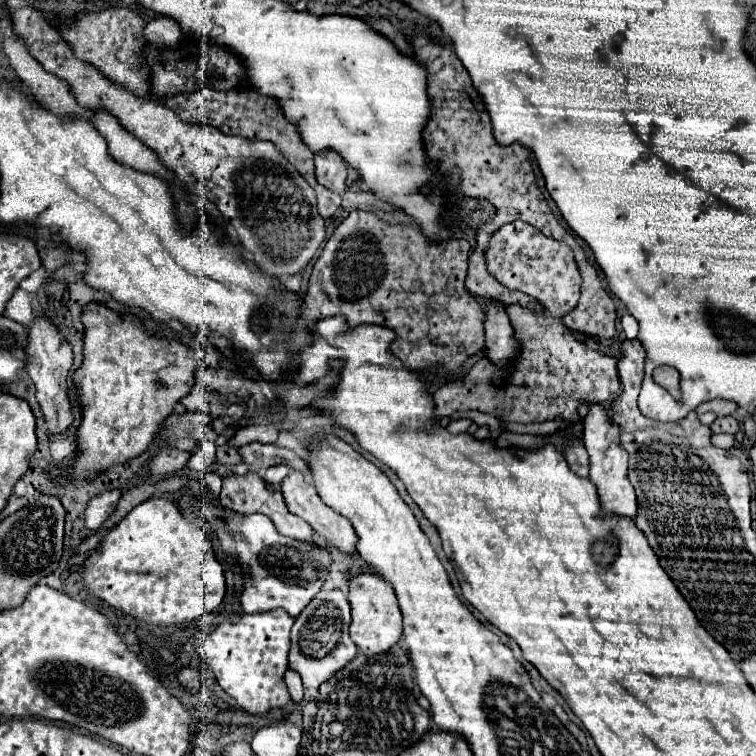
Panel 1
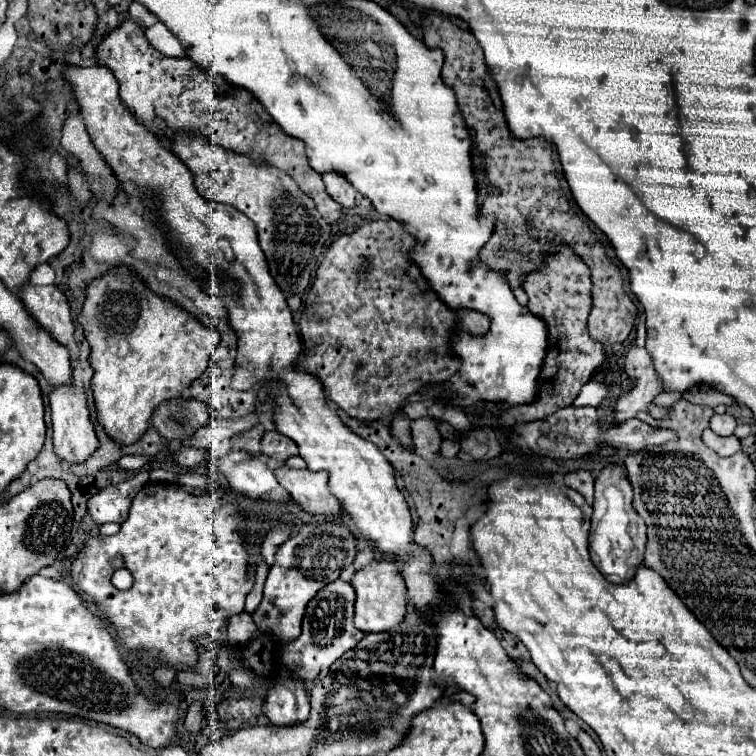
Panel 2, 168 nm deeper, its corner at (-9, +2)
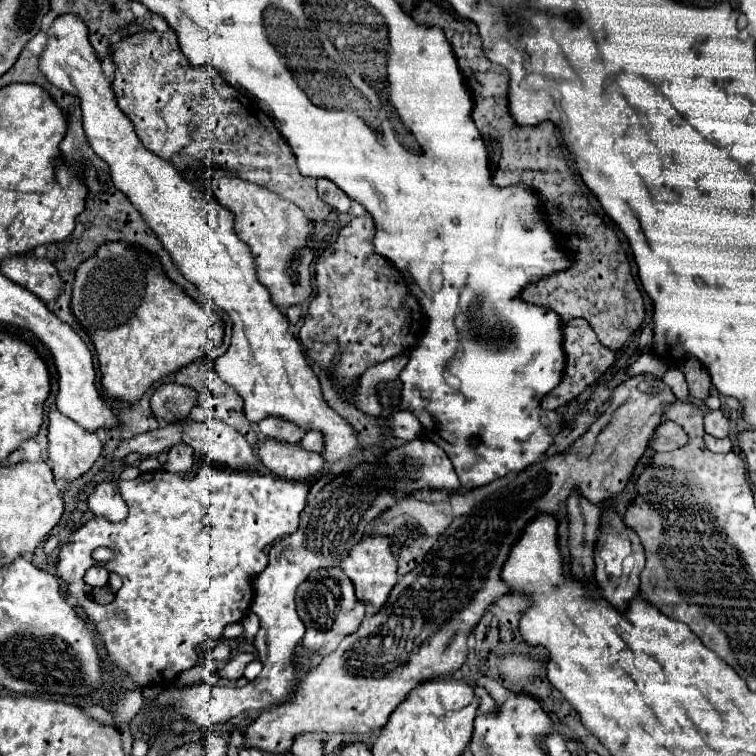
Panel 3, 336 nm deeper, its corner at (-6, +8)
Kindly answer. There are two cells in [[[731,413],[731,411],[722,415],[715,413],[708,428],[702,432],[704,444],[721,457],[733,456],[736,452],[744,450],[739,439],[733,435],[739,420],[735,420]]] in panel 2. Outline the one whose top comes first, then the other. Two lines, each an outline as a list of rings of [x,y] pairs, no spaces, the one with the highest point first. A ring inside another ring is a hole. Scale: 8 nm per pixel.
[[[731,411],[726,412],[725,414],[719,415],[714,414],[711,417],[711,421],[709,424],[709,428],[711,431],[713,431],[714,434],[717,434],[718,436],[731,436],[733,435],[735,428],[737,424],[739,424],[739,420],[735,420],[733,416],[731,416]]]
[[[709,427],[702,432],[702,440],[710,450],[713,450],[721,457],[733,456],[736,452],[744,450],[739,439],[734,435],[726,437],[718,436]]]

